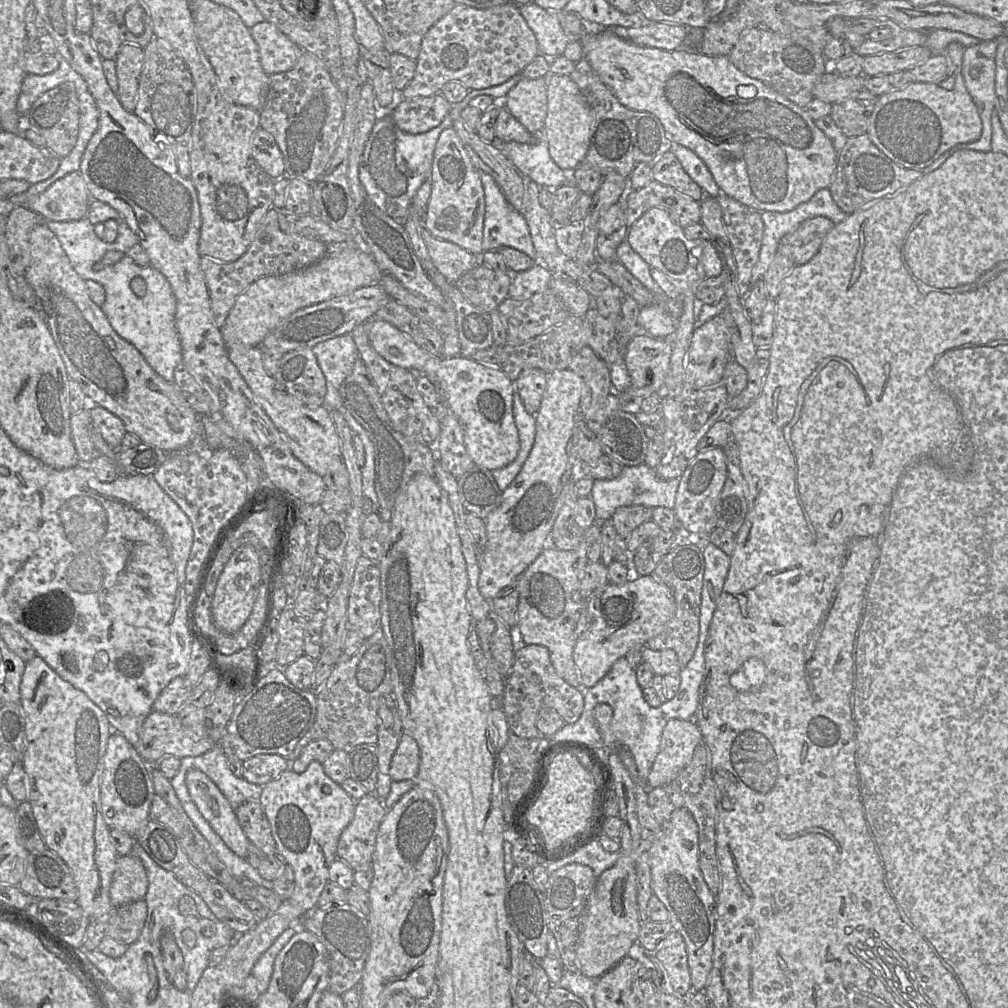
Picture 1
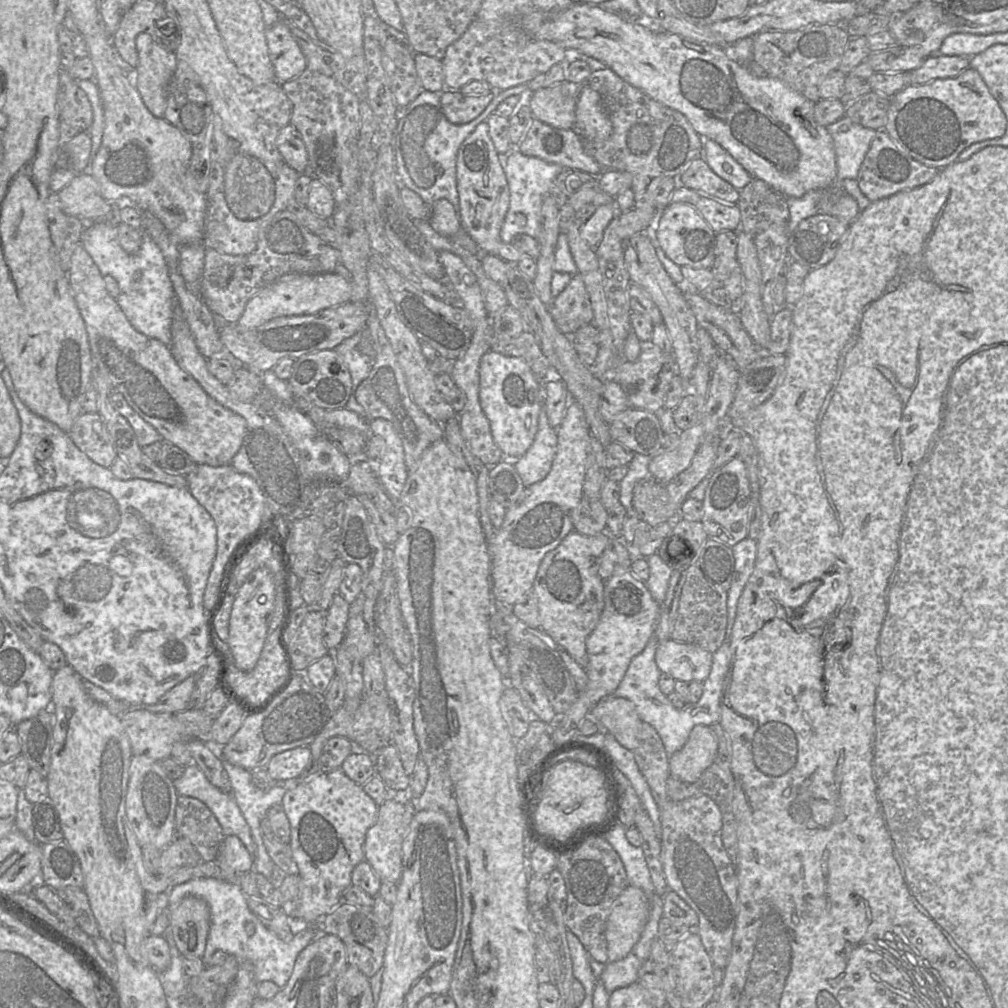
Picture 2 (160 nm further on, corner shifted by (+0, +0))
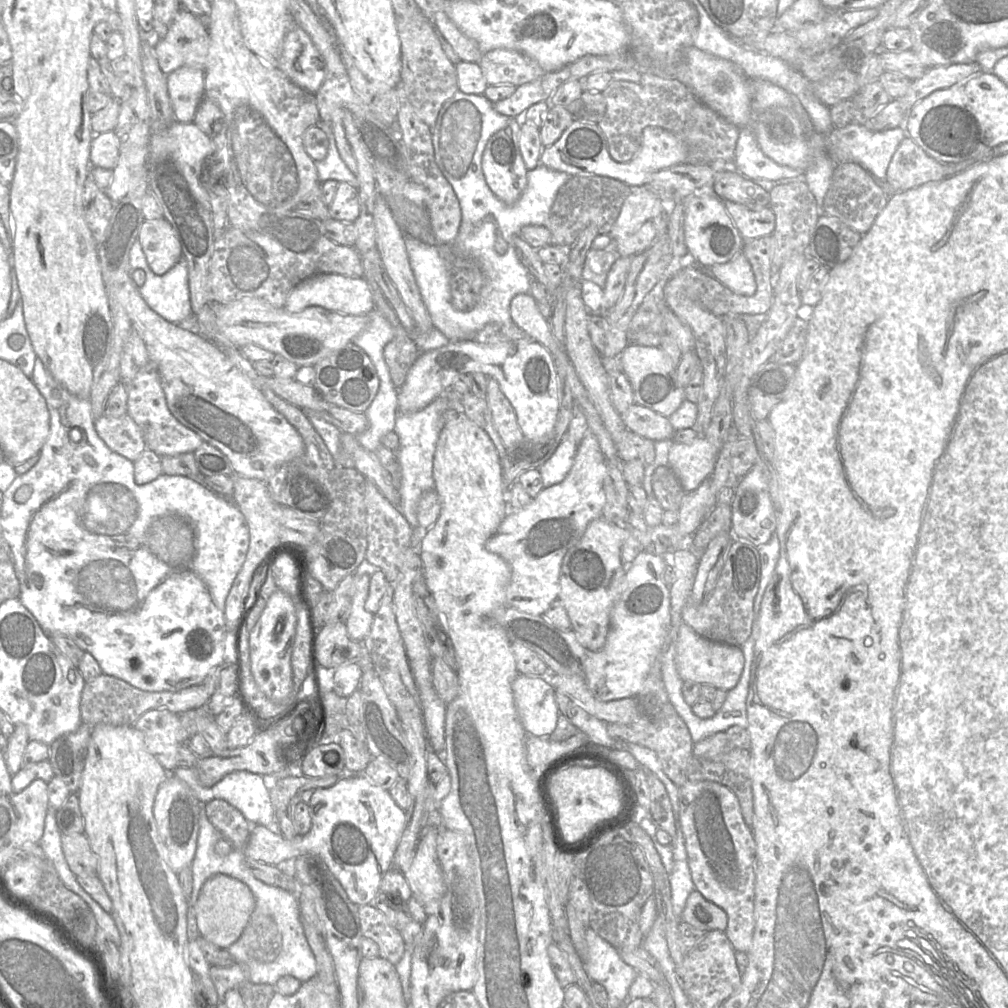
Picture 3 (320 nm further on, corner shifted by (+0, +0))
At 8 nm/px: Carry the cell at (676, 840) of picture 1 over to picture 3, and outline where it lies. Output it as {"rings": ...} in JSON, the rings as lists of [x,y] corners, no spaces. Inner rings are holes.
{"rings":[[[686,780],[679,787],[678,804],[678,822],[684,835],[688,865],[695,890],[726,912],[728,924],[724,932],[727,938],[736,952],[748,952],[755,929],[756,845],[752,826],[744,820],[736,795],[726,786],[716,782]]]}

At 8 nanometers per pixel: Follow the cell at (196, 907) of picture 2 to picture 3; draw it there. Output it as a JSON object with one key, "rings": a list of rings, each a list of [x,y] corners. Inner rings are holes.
{"rings":[[[215,874],[203,884],[195,910],[196,923],[201,938],[226,949],[241,938],[255,908],[255,898],[247,885],[225,874]]]}

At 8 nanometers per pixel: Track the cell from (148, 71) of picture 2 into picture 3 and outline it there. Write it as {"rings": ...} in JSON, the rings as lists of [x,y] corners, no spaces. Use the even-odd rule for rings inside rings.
{"rings":[[[180,67],[167,74],[167,88],[175,119],[178,122],[192,123],[200,102],[205,98],[204,71],[200,68]]]}

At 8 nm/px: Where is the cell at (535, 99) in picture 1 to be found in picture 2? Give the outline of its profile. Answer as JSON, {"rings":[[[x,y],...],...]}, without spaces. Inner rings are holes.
{"rings":[[[564,81],[561,84],[531,92],[525,103],[533,117],[555,128],[573,128],[576,102],[581,91],[577,83]]]}

